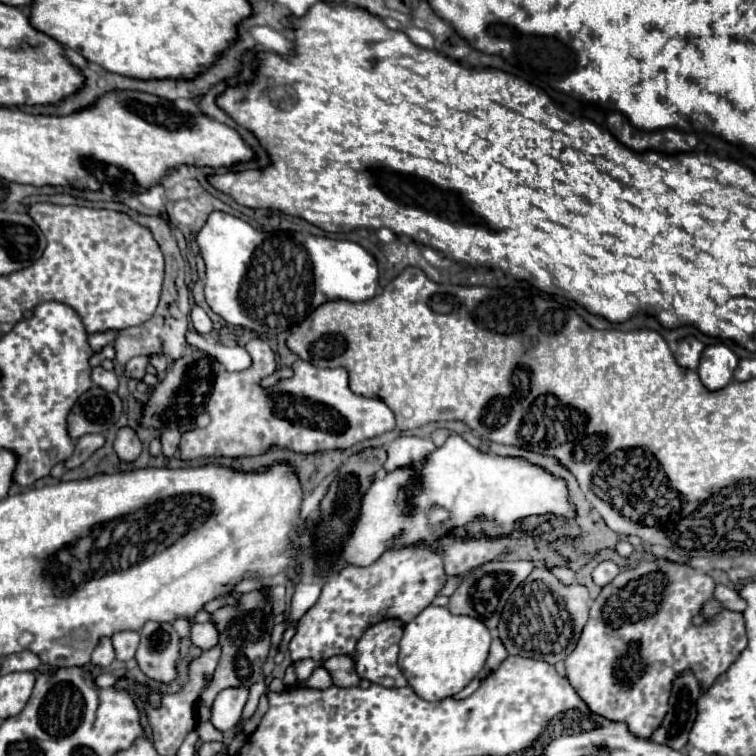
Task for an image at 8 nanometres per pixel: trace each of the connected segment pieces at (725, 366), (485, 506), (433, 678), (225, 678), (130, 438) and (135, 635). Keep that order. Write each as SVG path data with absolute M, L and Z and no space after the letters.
M710 345L702 353L702 361L698 367L700 381L708 391L720 391L724 389L734 375L734 369L738 365L738 357L734 351L730 351L726 345Z
M460 435L448 437L448 441L438 447L434 453L430 453L428 463L422 469L422 493L418 497L408 497L404 493L404 485L412 479L414 469L394 471L390 475L384 475L384 479L376 479L370 487L370 493L366 493L366 501L362 505L362 517L358 519L358 525L354 525L354 533L350 541L346 543L346 549L342 549L342 561L340 567L346 563L352 565L370 565L376 561L388 547L404 547L414 545L418 541L424 541L426 545L436 541L436 529L444 527L458 527L466 525L470 531L488 531L488 533L510 533L514 537L520 535L520 531L512 529L514 519L524 519L528 515L536 513L554 513L554 515L572 515L572 507L566 501L566 481L556 479L548 471L516 457L498 457L490 453L482 453L468 445Z
M426 607L404 627L398 665L408 685L426 701L440 701L460 693L484 667L490 649L490 631L480 621L452 615L446 607Z
M256 589L252 593L244 593L236 597L234 605L220 607L218 611L210 613L210 623L216 627L220 635L220 661L214 671L214 679L210 687L202 693L202 699L206 705L212 705L216 695L228 687L252 687L262 677L262 667L266 663L266 657L272 649L272 629L274 629L274 613L270 597Z
M124 427L118 431L118 437L114 441L114 451L118 453L120 461L126 461L126 463L132 463L138 459L138 455L142 453L142 443L136 437L134 429Z
M118 631L112 635L112 643L116 649L118 661L130 661L138 649L140 633L138 631Z

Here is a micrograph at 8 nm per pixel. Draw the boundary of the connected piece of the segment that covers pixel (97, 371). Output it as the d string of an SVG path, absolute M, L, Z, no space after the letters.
M94 367L92 369L92 381L98 387L106 389L106 391L116 391L118 389L118 377L112 371L106 371L102 367Z

